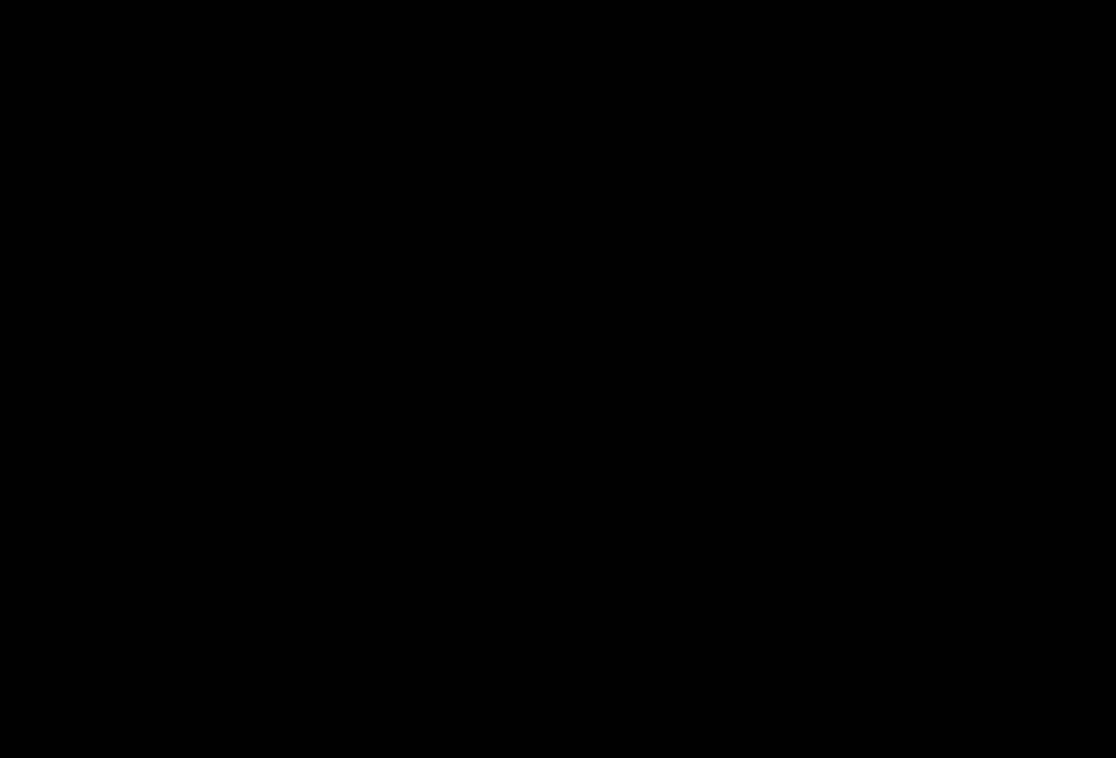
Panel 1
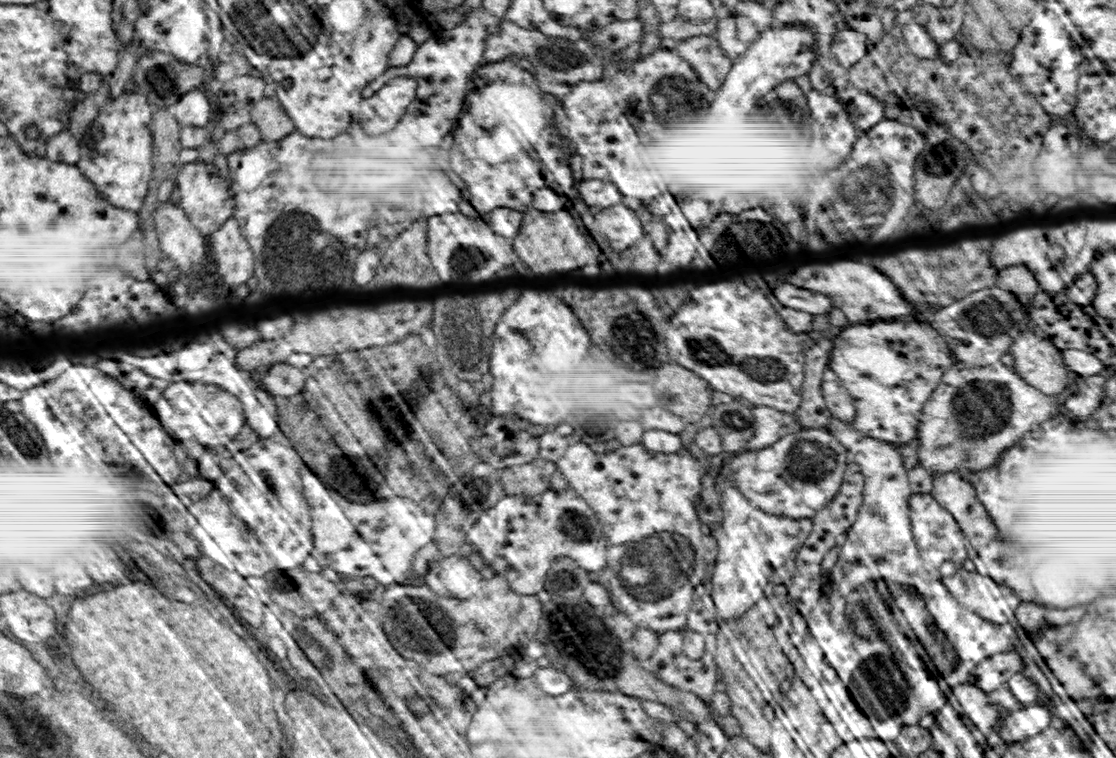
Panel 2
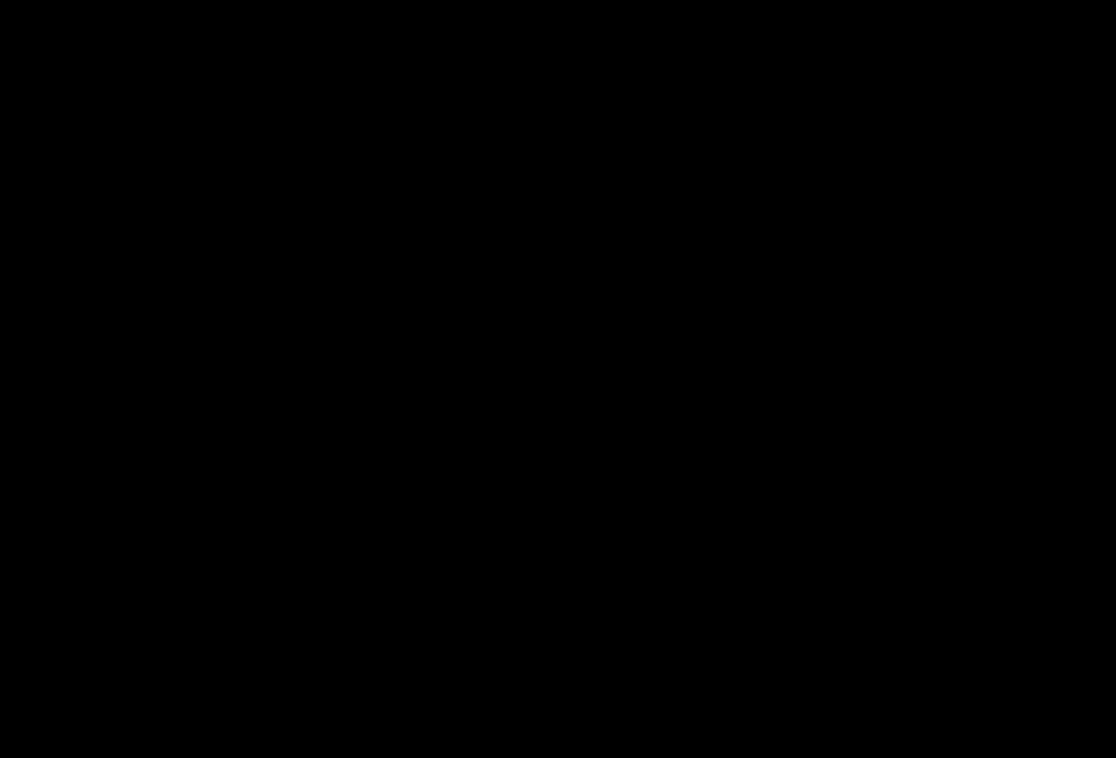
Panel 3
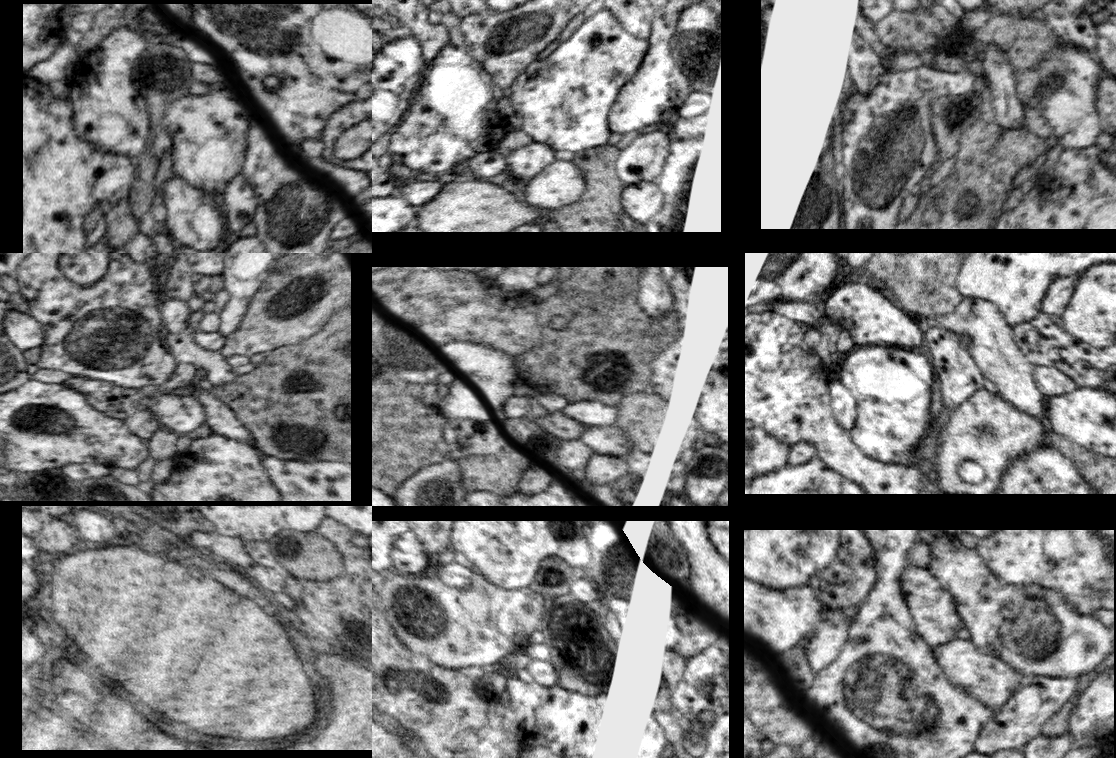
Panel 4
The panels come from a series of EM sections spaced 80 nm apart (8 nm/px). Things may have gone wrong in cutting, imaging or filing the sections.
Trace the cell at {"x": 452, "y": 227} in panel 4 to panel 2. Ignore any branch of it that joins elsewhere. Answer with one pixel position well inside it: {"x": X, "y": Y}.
{"x": 563, "y": 242}

